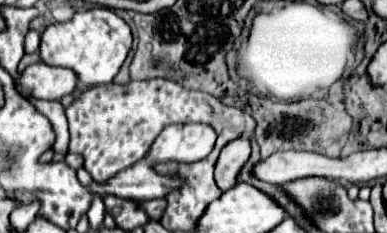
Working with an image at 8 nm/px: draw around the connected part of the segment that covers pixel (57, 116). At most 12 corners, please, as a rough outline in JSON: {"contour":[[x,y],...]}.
{"contour":[[26,96],[44,114],[56,132],[54,158],[68,152],[68,122],[60,102]]}

